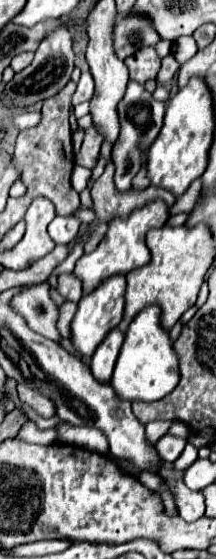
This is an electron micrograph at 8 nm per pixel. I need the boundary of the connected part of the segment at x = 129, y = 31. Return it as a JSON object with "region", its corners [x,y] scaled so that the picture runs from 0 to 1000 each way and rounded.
{"region":[[[565,29],[528,43],[528,89],[556,107],[639,93],[639,86],[722,82],[731,57],[713,57],[713,43],[676,36],[676,29]]]}

